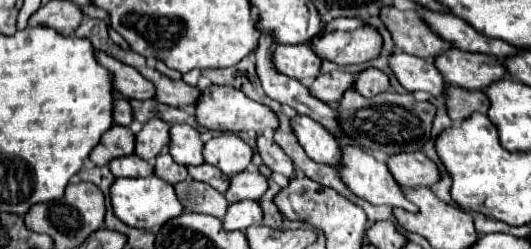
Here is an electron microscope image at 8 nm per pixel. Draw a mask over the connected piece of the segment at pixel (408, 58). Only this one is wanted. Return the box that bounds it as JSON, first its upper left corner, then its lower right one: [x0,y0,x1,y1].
[389,53,447,97]

